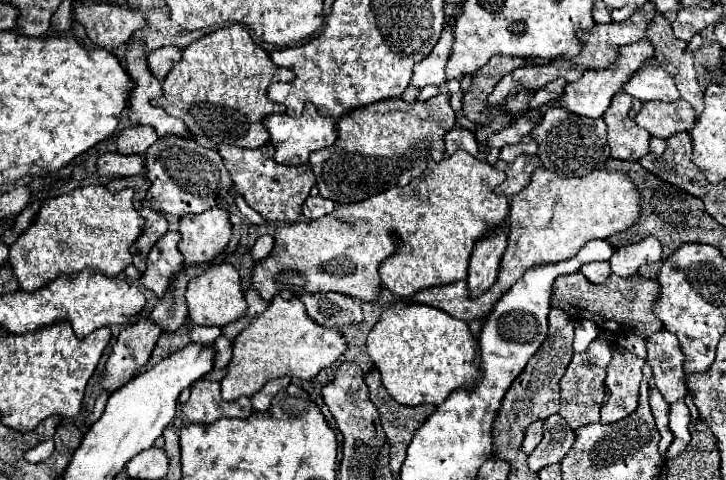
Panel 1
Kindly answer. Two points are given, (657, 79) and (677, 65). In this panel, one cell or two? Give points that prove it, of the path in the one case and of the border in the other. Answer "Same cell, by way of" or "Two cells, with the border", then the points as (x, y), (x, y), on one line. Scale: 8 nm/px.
Two cells, with the border (659, 67), (661, 67), (663, 70), (666, 70), (668, 73), (671, 73), (671, 76), (675, 78), (677, 90), (680, 92), (680, 98)

